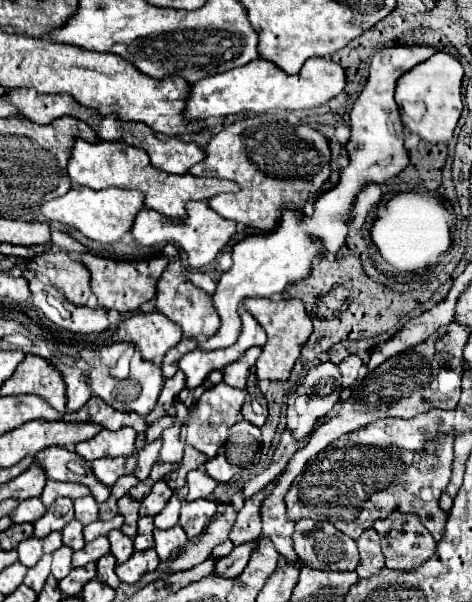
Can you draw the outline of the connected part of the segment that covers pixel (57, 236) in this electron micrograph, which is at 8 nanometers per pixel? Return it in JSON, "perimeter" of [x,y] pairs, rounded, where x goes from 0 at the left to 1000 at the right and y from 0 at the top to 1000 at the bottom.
{"perimeter":[[[110,384],[110,407],[127,410],[131,417],[148,420],[148,417],[182,417],[161,397],[153,397],[144,387],[131,387],[131,384]]]}

